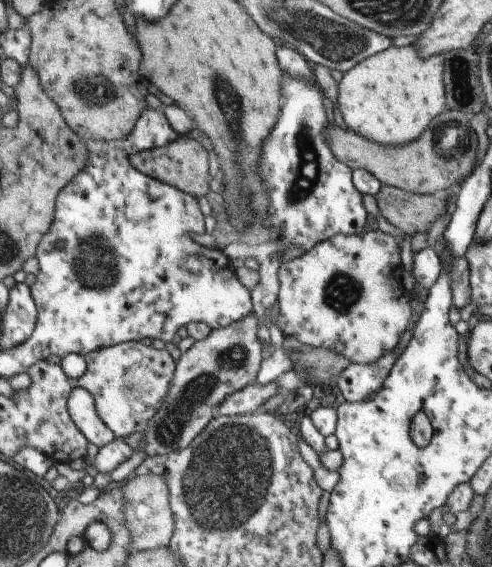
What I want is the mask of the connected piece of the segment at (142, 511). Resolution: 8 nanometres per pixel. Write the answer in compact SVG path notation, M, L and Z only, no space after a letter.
M132 476L122 483L125 522L131 532L134 551L156 549L169 544L175 527L175 514L169 504L169 488L163 476Z

